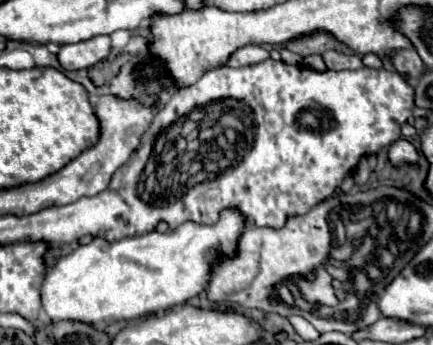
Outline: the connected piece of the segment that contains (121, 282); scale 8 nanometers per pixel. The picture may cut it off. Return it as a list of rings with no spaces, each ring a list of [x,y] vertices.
[[[224,210],[220,220],[214,226],[202,226],[194,222],[184,222],[172,232],[148,232],[144,236],[124,238],[120,242],[106,242],[102,238],[94,238],[90,244],[72,250],[70,254],[58,258],[58,262],[46,272],[44,282],[40,286],[42,308],[50,316],[52,322],[84,322],[98,326],[102,322],[116,320],[134,320],[146,314],[170,310],[176,304],[184,304],[188,298],[200,294],[210,278],[210,266],[216,262],[218,252],[224,256],[232,256],[238,236],[244,226],[244,216],[238,210]]]

